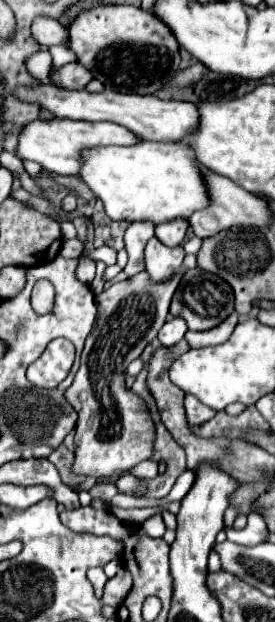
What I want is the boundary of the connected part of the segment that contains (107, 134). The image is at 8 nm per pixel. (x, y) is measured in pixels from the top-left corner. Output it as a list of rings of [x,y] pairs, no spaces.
[[[36,119],[24,127],[18,135],[18,157],[40,163],[44,169],[58,175],[78,175],[84,159],[82,151],[92,147],[108,147],[108,145],[136,145],[140,139],[122,125],[116,123],[90,123],[90,121],[72,121],[72,119],[52,119],[42,121]]]

